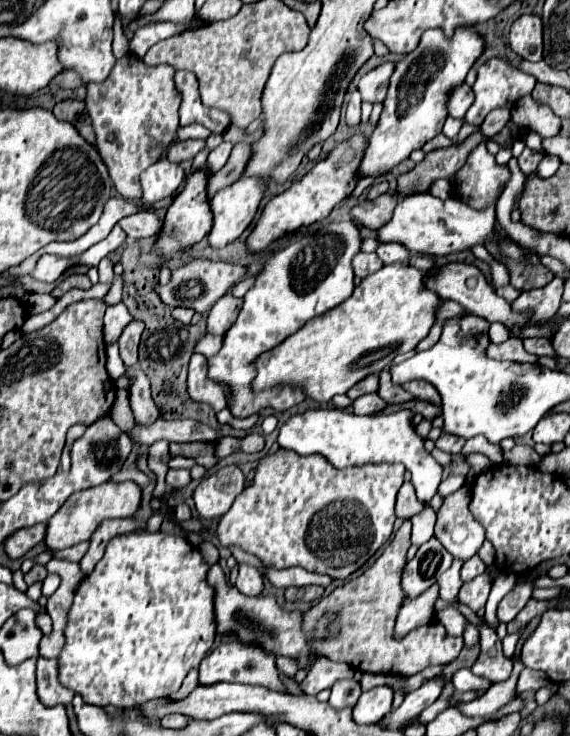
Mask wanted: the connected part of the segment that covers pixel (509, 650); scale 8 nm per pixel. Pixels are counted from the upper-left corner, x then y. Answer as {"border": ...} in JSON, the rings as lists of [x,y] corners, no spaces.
{"border":[[[523,630],[515,634],[507,634],[501,641],[502,650],[507,658],[512,658],[516,649],[517,642],[522,634]]]}

